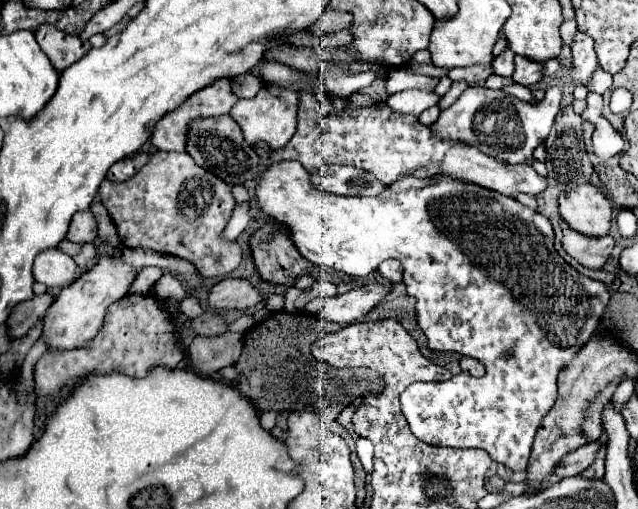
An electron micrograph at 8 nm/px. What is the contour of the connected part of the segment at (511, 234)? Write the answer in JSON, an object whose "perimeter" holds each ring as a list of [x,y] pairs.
{"perimeter":[[[280,161],[280,163],[272,163],[268,167],[268,171],[260,177],[258,185],[256,185],[256,197],[258,197],[258,205],[262,207],[264,213],[268,213],[272,219],[284,223],[290,227],[292,231],[292,239],[294,245],[298,247],[298,251],[312,263],[322,265],[322,267],[330,267],[336,271],[344,271],[352,277],[366,277],[370,273],[374,273],[378,269],[378,265],[384,259],[398,259],[404,267],[404,283],[406,283],[406,291],[410,297],[416,299],[416,321],[420,325],[420,329],[426,333],[428,337],[428,347],[436,349],[436,351],[458,351],[464,353],[468,357],[476,357],[486,365],[486,375],[480,379],[474,377],[452,377],[450,381],[444,383],[412,383],[402,395],[400,395],[400,403],[402,403],[402,413],[410,425],[410,431],[424,443],[430,445],[440,445],[440,447],[478,447],[488,451],[490,459],[496,463],[506,465],[512,471],[524,471],[530,451],[532,451],[532,441],[534,435],[540,427],[540,421],[544,419],[544,415],[552,409],[552,389],[556,387],[556,377],[560,373],[560,369],[564,365],[568,365],[578,351],[590,341],[590,337],[596,333],[598,323],[602,321],[602,315],[610,303],[610,289],[606,283],[602,281],[594,281],[586,275],[580,275],[572,265],[568,265],[554,249],[554,233],[552,233],[552,225],[548,221],[548,217],[540,215],[538,211],[532,211],[530,207],[518,203],[514,197],[506,197],[500,195],[496,191],[490,191],[486,187],[478,187],[474,183],[466,183],[466,181],[458,181],[450,175],[434,175],[434,177],[402,177],[400,181],[388,185],[384,189],[384,193],[376,195],[376,197],[338,197],[332,193],[326,193],[318,187],[314,187],[310,183],[310,175],[306,173],[306,169],[302,167],[302,163],[298,161]]]}

